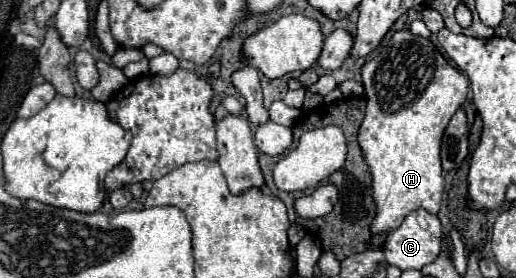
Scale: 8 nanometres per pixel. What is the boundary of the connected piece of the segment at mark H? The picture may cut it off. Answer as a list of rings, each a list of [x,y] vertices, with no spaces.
[[[409,29],[397,31],[389,45],[383,47],[371,61],[361,69],[367,111],[359,129],[359,147],[373,175],[373,199],[377,203],[377,217],[371,231],[395,231],[401,221],[417,207],[437,215],[443,199],[443,171],[439,159],[439,145],[443,131],[449,125],[453,113],[467,99],[467,77],[451,67],[445,57],[435,49],[435,45],[425,37],[415,37]]]

